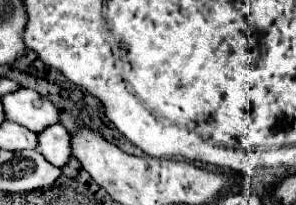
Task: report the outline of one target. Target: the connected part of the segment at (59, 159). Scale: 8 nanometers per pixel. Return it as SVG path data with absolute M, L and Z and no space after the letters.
M51 125L39 133L37 151L55 167L65 167L71 159L71 135L63 125Z

